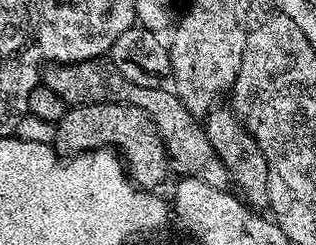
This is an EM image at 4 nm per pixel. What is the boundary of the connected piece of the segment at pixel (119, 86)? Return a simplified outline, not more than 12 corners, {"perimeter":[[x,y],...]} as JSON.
{"perimeter":[[107,57],[52,64],[43,85],[69,106],[142,108],[173,175],[228,190],[197,115],[163,85],[126,80]]}

